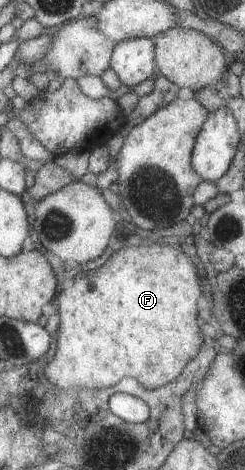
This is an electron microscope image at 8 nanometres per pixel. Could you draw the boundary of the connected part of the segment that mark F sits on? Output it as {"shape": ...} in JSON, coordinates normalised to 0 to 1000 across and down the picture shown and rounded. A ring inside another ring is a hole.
{"shape":[[[653,519],[506,523],[412,568],[302,589],[302,606],[233,628],[224,649],[245,674],[229,760],[188,779],[216,817],[261,828],[433,828],[514,800],[547,804],[571,828],[624,832],[706,806],[755,777],[824,747],[824,711],[808,687],[800,640],[824,628],[796,557],[727,526]]]}

